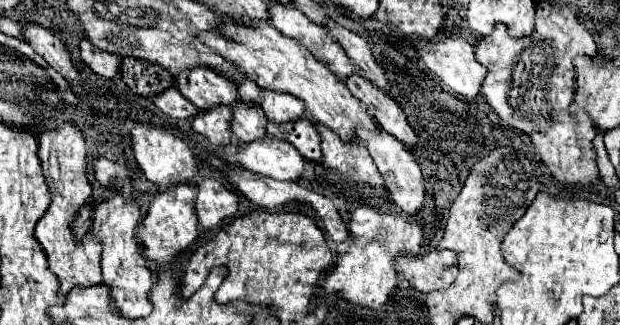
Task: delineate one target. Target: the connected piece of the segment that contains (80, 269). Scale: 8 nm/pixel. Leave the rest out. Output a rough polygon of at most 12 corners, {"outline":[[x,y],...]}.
{"outline":[[75,121],[39,135],[51,205],[35,237],[59,291],[101,283],[103,243],[71,229],[93,205]]}

